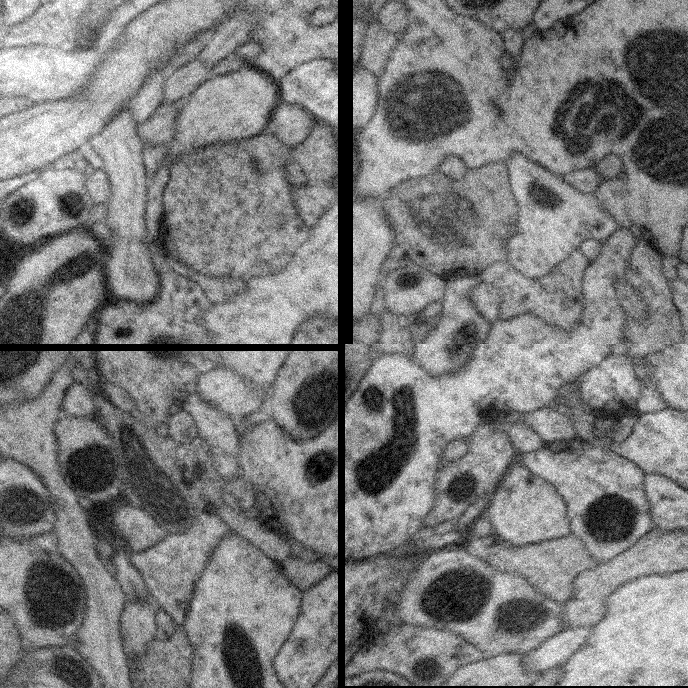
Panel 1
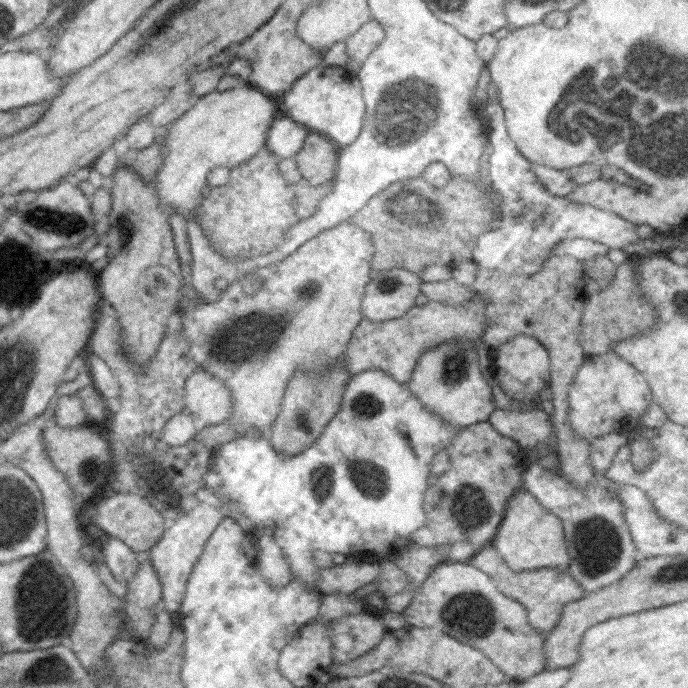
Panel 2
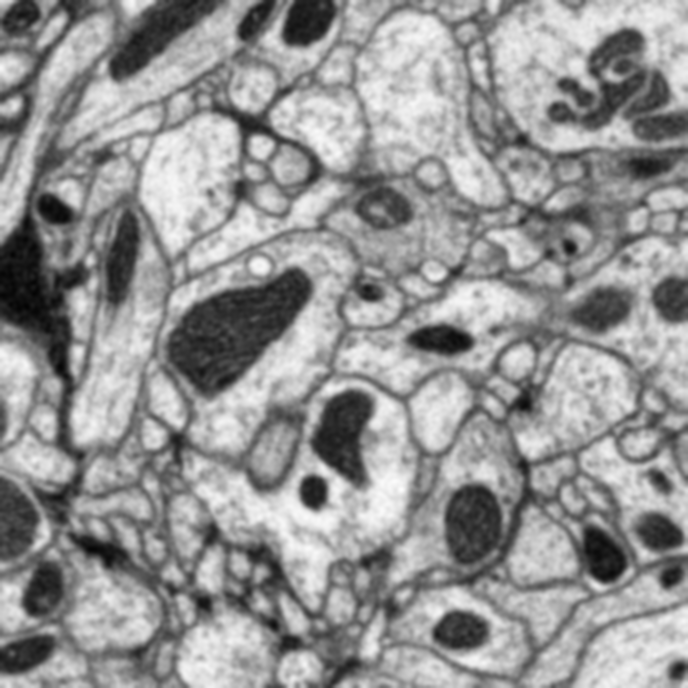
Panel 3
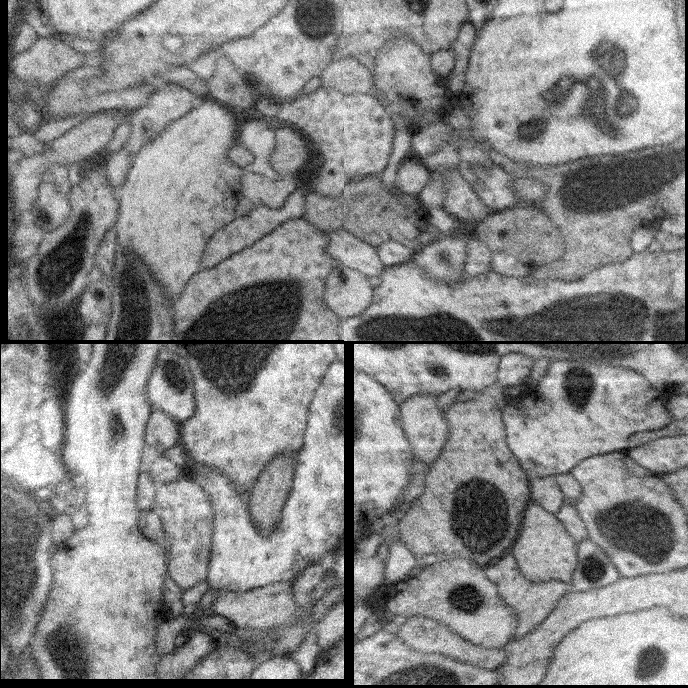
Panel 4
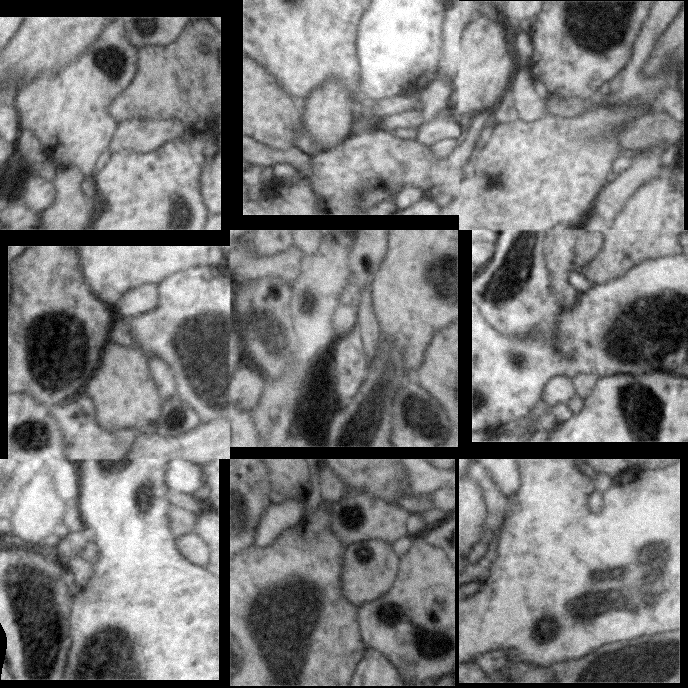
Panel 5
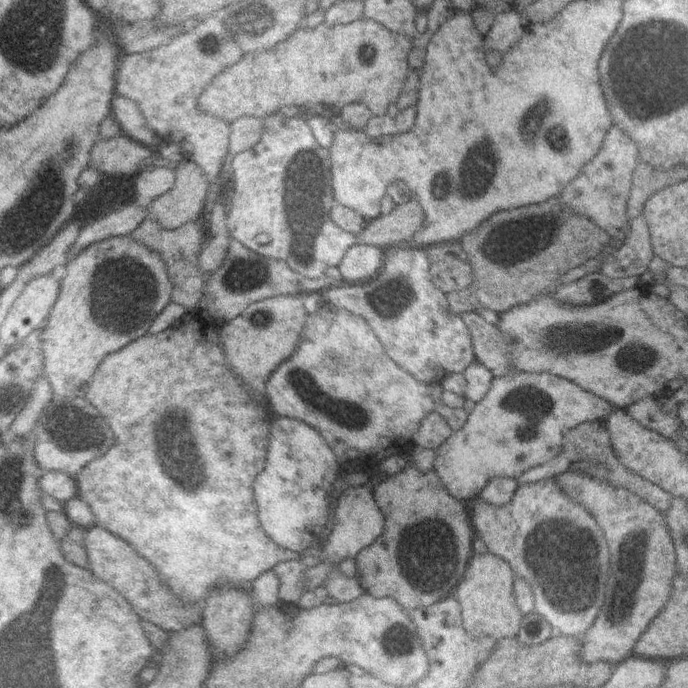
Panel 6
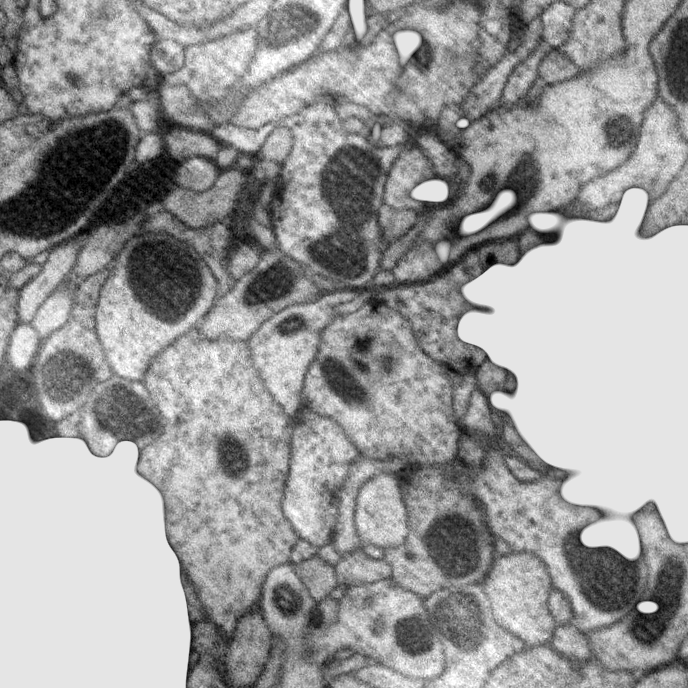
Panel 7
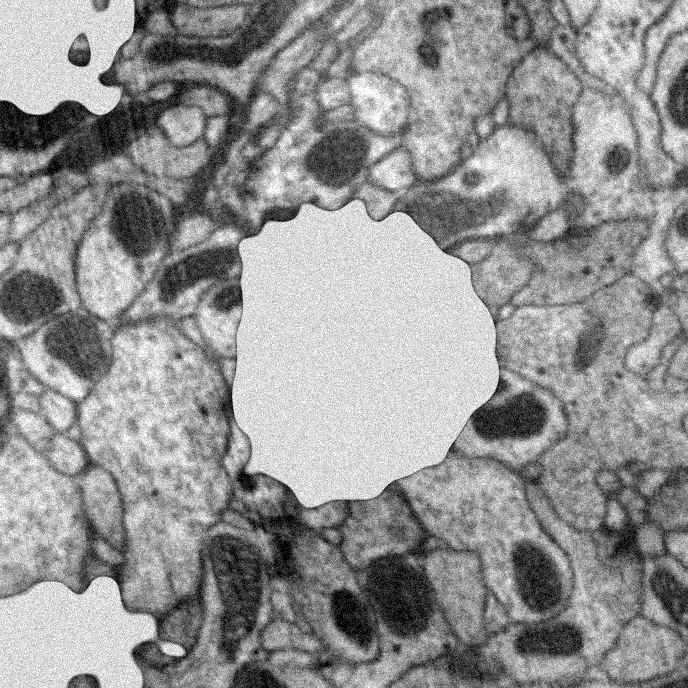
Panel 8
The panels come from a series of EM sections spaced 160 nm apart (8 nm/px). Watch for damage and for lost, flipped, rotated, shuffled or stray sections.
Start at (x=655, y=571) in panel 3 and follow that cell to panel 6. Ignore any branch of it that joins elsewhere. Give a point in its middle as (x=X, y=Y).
(x=512, y=667)

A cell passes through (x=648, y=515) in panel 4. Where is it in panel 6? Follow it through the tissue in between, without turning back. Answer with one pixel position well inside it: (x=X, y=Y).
(x=564, y=557)

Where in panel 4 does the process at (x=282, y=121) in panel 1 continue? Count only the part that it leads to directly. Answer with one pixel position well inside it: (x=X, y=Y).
(x=260, y=139)

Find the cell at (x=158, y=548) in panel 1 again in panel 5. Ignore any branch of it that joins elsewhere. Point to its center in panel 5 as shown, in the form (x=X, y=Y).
(x=266, y=114)

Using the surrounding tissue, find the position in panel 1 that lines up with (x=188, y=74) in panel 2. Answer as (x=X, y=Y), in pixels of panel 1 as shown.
(x=178, y=68)

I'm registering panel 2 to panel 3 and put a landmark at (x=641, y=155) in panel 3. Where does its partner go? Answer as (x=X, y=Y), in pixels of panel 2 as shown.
(x=629, y=169)

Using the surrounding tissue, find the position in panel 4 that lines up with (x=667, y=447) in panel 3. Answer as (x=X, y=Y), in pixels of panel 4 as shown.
(x=679, y=461)

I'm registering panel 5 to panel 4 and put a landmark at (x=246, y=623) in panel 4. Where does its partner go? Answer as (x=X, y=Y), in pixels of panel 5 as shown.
(x=322, y=181)

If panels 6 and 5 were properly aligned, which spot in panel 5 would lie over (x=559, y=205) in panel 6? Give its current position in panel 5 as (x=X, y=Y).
(x=656, y=644)

